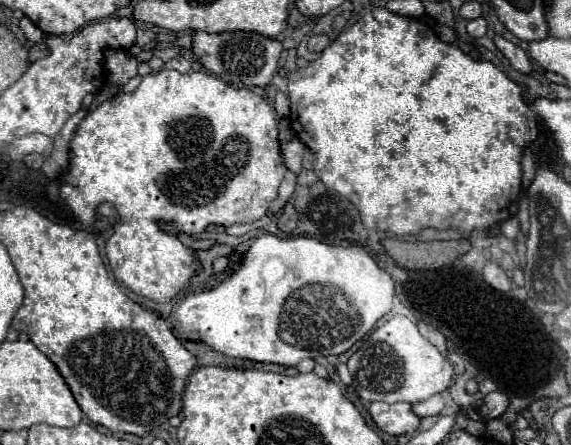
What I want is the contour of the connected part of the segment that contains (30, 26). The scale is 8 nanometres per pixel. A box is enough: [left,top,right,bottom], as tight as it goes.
[19,18,43,42]

